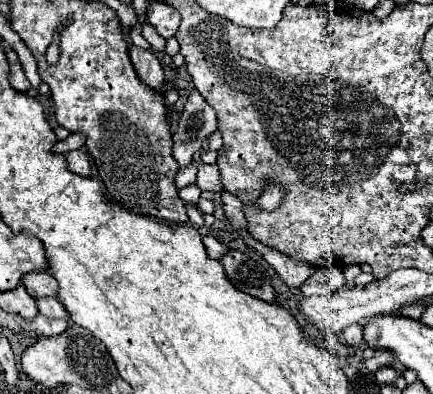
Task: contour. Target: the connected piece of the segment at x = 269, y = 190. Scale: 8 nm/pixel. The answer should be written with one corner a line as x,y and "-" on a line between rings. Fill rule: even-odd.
269,185
263,189
261,197
255,199
255,205
263,211
273,211
275,207
279,207
279,203
285,199
285,187
281,185

